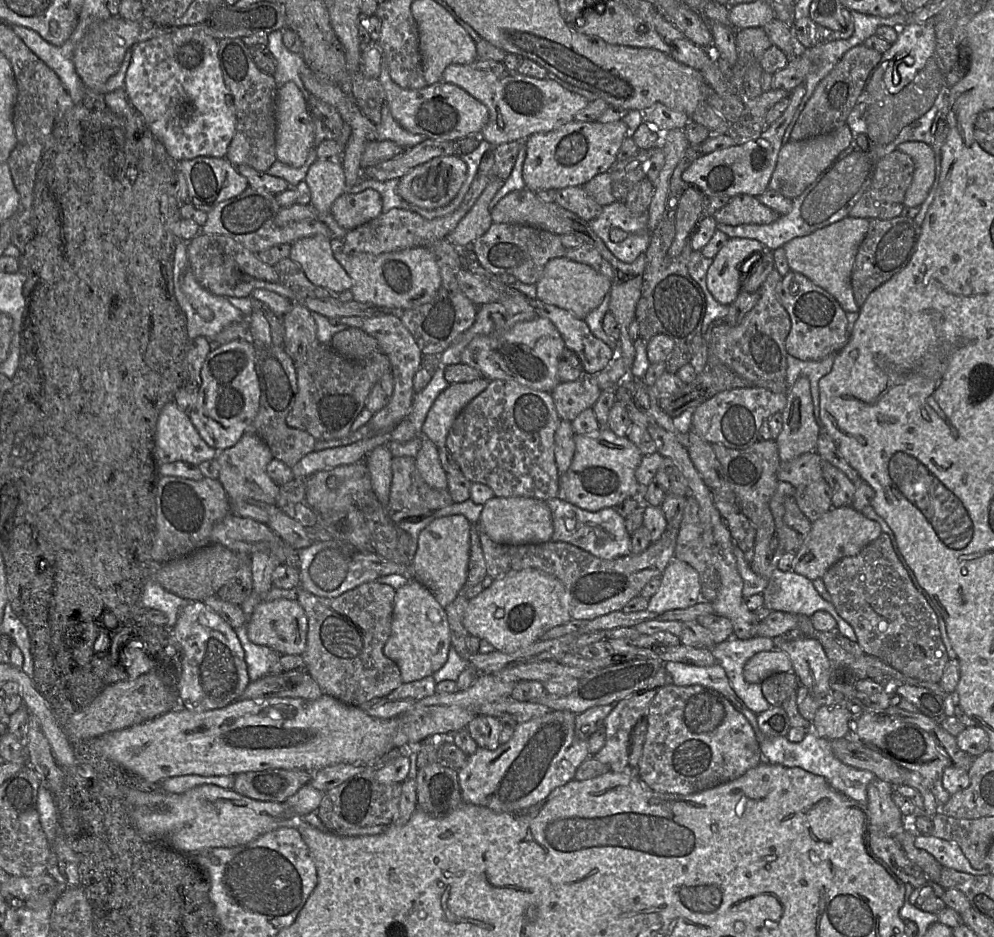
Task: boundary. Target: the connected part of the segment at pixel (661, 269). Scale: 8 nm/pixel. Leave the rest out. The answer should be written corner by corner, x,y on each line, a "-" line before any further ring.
689,145
686,149
680,162
675,167
669,184
669,196
667,207
661,222
658,227
652,232
649,247
645,253
646,255
646,268
643,274
643,284
640,299
636,306
635,319
639,325
639,337
649,341
652,337
664,334
669,336
674,341
674,349
665,362
666,372
676,374
678,370
684,365
690,363
692,357
696,354
698,349
705,343
702,333
702,323
706,313
706,298
700,285
690,276
688,271
688,263
693,252
691,243
687,243
682,253
675,257
668,256
668,250
672,245
675,238
676,226
676,207
681,195
690,187
697,187
690,185
683,181
683,172
692,165
703,154
700,151
700,146

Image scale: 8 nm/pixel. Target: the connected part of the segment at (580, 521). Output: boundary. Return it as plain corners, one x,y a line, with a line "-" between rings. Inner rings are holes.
559,497
546,500
553,521
552,542
568,542
592,555
611,560
630,554
631,535
625,527
625,518
619,515
614,508
606,507
596,512
579,508

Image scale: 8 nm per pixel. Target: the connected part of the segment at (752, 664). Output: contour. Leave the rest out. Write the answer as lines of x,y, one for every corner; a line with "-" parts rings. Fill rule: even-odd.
774,648
752,656
745,664
744,679
749,683
762,683
765,679
778,672
790,672
793,664
787,653

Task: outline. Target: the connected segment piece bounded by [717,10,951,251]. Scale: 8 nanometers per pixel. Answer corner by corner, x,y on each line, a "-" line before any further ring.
849,11
854,23
854,32
849,39
817,43
812,48
803,49
802,53
811,59
818,69
809,73
805,79
805,95
785,131
783,145
790,140
793,127
818,83
842,56
851,48
862,45
867,38
875,34
878,27
893,27
898,33
896,42
882,54
878,65
869,74
863,98
856,103
846,120
852,134
852,143
793,201
790,213
767,225
717,224
717,230
729,238
754,239
770,251
782,248
794,238
807,236
848,217
850,210
869,187
877,161
897,150
898,145
905,142
923,142
931,146
933,123
935,117
940,115
940,102
951,88
947,86
945,75
940,70
936,58
933,18
923,23
906,24
907,14
904,12
884,18

